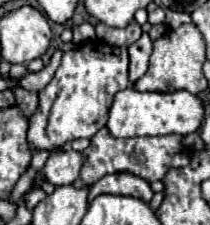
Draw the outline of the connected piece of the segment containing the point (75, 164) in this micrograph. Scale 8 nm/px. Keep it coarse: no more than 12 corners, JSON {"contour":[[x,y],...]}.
{"contour":[[50,154],[42,172],[50,184],[68,186],[80,176],[82,154]]}

